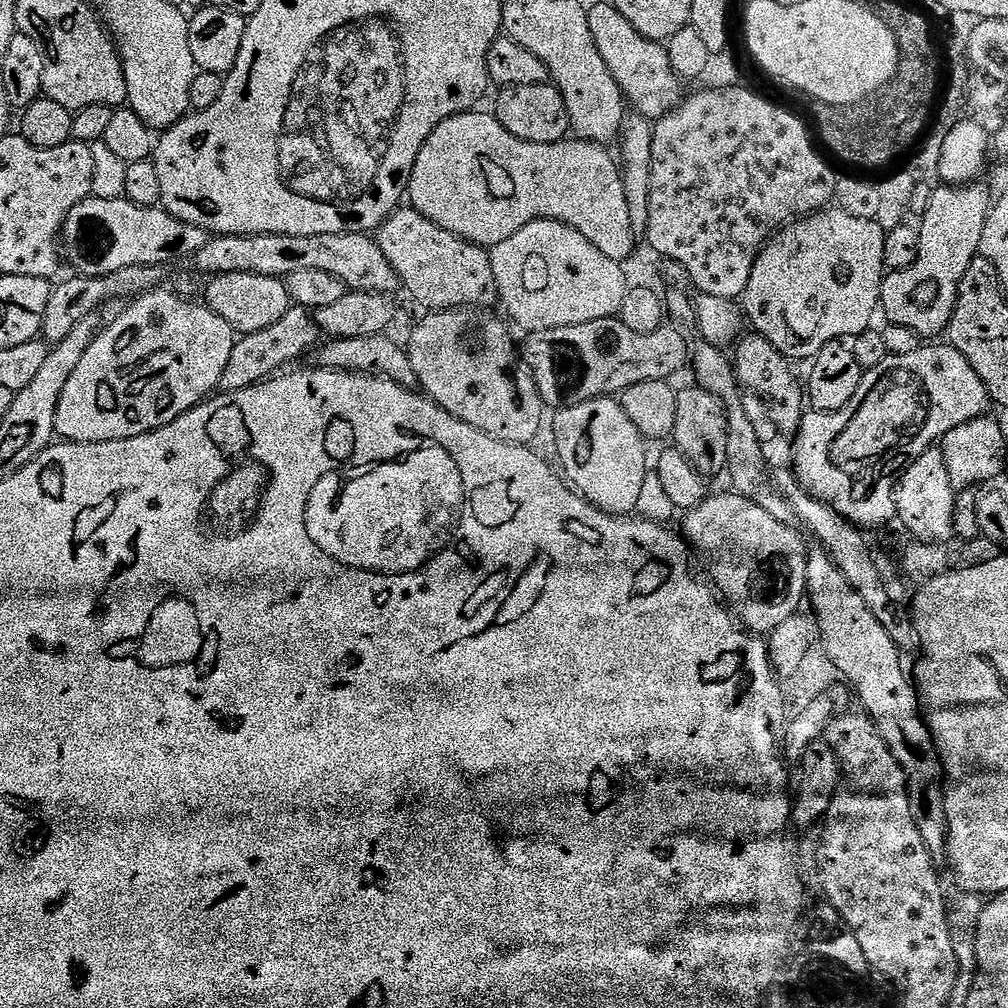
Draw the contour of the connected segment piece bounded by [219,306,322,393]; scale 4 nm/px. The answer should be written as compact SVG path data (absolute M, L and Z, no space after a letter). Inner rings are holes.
M295 306L288 308L286 314L278 318L278 322L271 323L264 330L245 332L237 339L234 351L230 354L230 362L226 362L226 370L222 370L219 391L237 392L255 384L263 384L265 380L287 369L290 366L287 364L300 359L308 351L311 353L321 340L320 327L316 324L315 315L309 309Z

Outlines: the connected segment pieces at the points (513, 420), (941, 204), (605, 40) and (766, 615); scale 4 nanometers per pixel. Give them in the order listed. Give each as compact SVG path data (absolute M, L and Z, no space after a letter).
M484 306L432 310L427 313L425 320L417 322L412 337L406 343L416 383L423 395L471 428L477 428L479 432L485 432L496 440L505 440L508 444L531 445L531 440L540 432L540 423L543 422L546 411L544 399L536 385L536 377L518 351L518 340L516 344L509 321L503 315L495 316L480 307Z
M973 182L967 186L940 186L933 191L926 210L919 221L920 241L918 242L918 258L914 266L906 266L906 270L888 272L884 283L880 286L880 308L888 315L888 324L906 326L914 330L922 338L936 336L947 329L948 323L956 309L958 286L962 282L962 274L966 274L970 262L974 262L980 251L982 230L986 226L986 218L990 211L990 196L980 182Z
M612 2L591 5L588 8L588 21L590 34L594 34L594 42L598 46L598 54L602 54L602 62L606 62L610 74L614 74L614 82L618 82L618 86L624 91L625 101L637 113L655 122L680 103L682 81L670 64L670 54L661 41L638 34L638 30L634 30L634 26L630 26L630 22L622 18Z
M709 495L708 499L685 515L688 517L684 520L682 532L697 553L700 551L706 559L712 560L715 587L730 605L735 619L753 634L771 634L778 626L782 626L786 618L797 615L801 611L800 603L805 603L808 552L804 548L803 538L795 532L792 524L778 522L774 514L762 510L762 506L742 495L731 495Z

